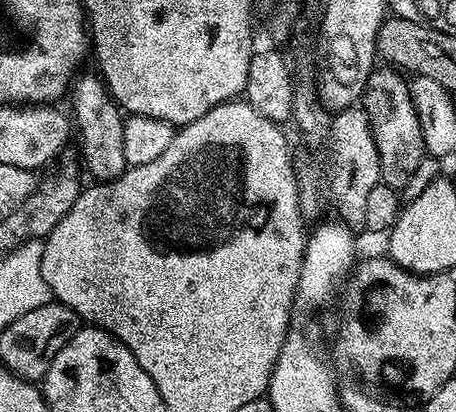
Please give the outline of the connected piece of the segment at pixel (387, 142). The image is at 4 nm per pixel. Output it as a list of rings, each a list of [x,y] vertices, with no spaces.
[[[394,67],[379,68],[372,68],[371,74],[367,77],[361,107],[367,112],[367,120],[371,122],[375,135],[382,184],[399,191],[415,174],[417,167],[424,164],[423,132],[419,116],[413,107],[411,87],[405,80],[404,74]]]

